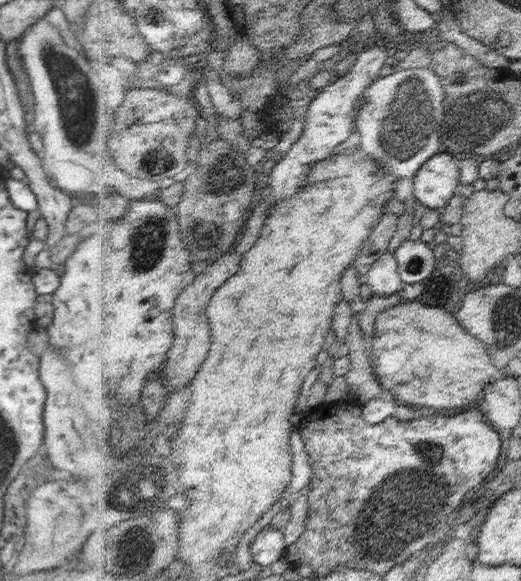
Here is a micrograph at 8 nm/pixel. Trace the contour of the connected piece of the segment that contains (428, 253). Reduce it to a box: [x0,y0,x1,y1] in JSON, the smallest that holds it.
[395,240,438,284]

